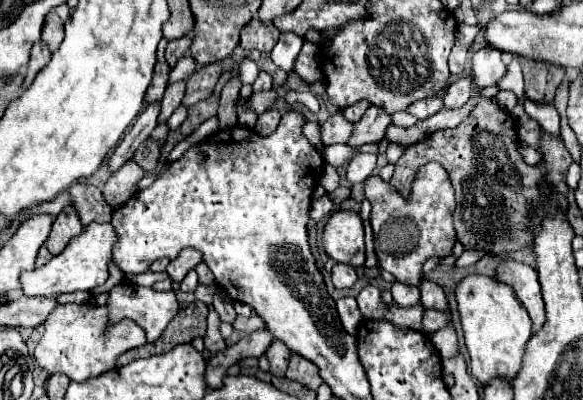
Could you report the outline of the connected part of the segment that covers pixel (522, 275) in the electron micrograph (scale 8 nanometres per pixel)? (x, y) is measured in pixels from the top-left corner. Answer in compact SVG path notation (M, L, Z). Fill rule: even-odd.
M505 259L497 267L497 279L507 283L515 291L517 299L527 309L533 321L533 333L541 331L545 323L545 303L541 299L541 285L539 285L537 271L525 263Z

